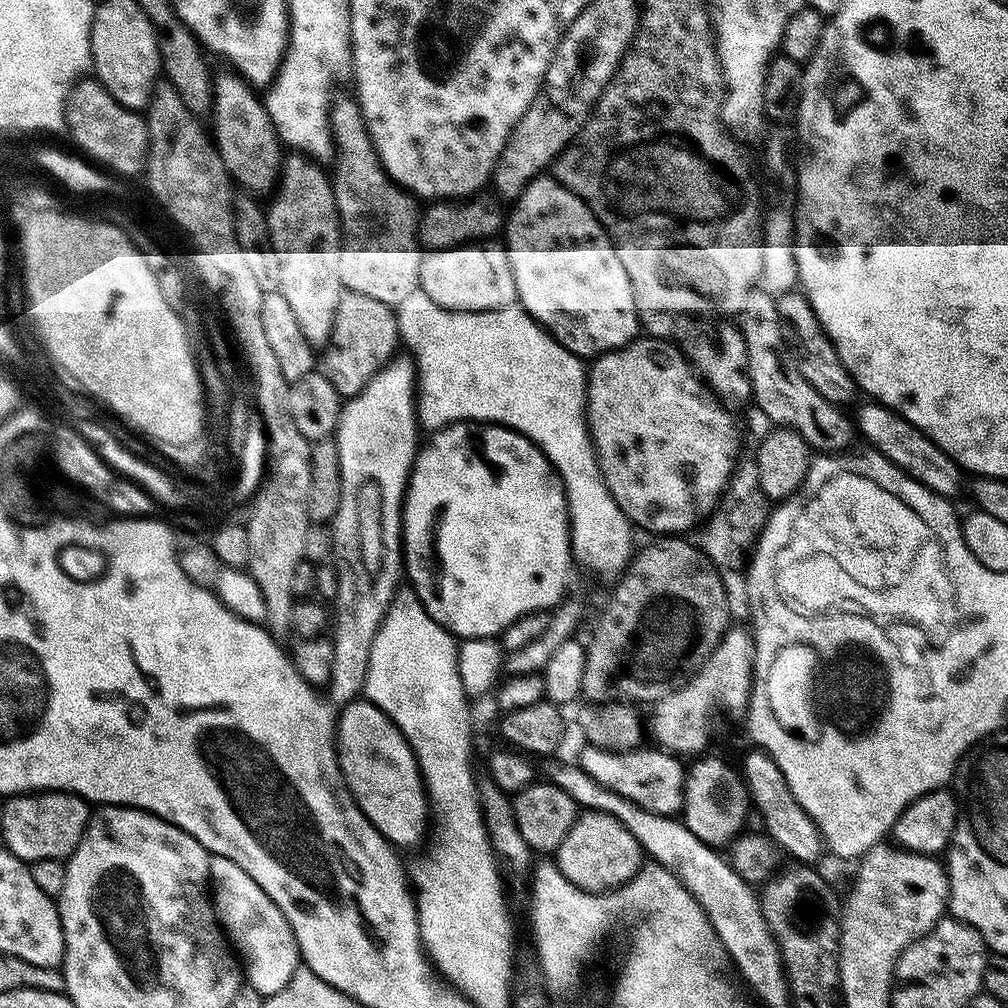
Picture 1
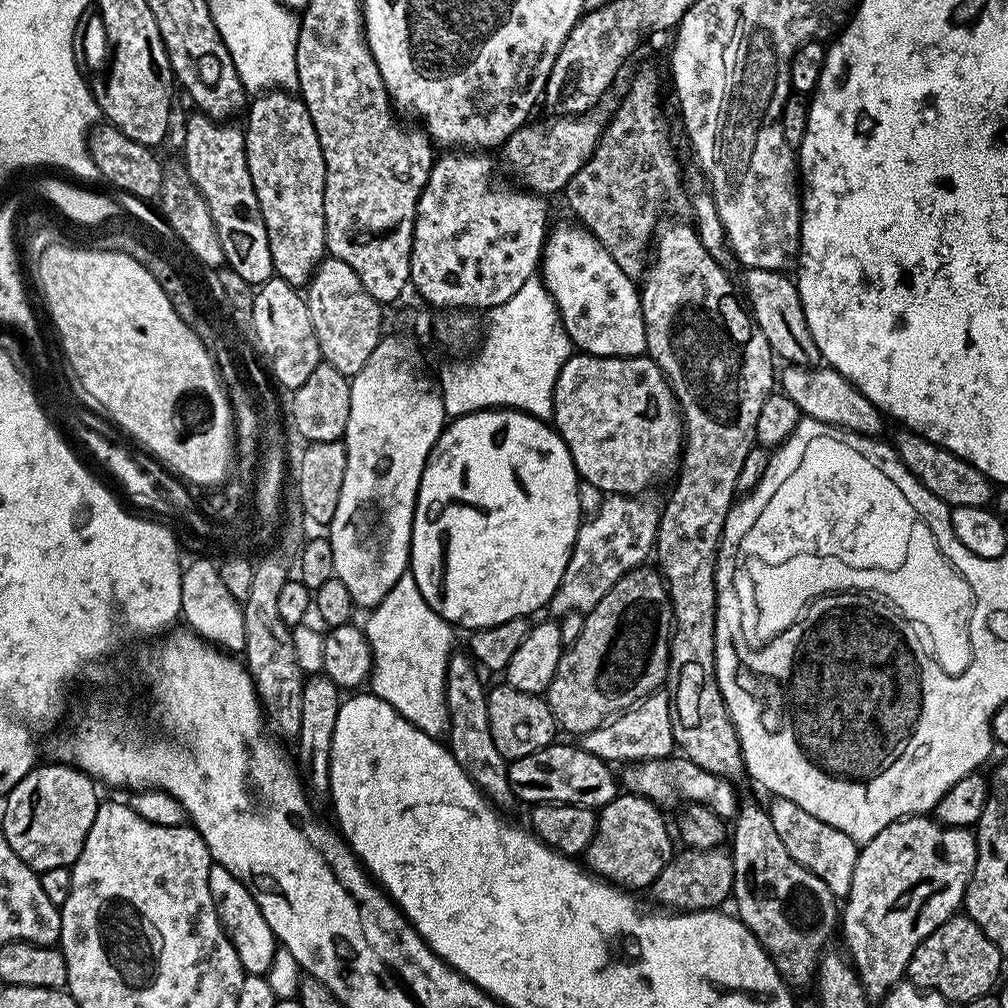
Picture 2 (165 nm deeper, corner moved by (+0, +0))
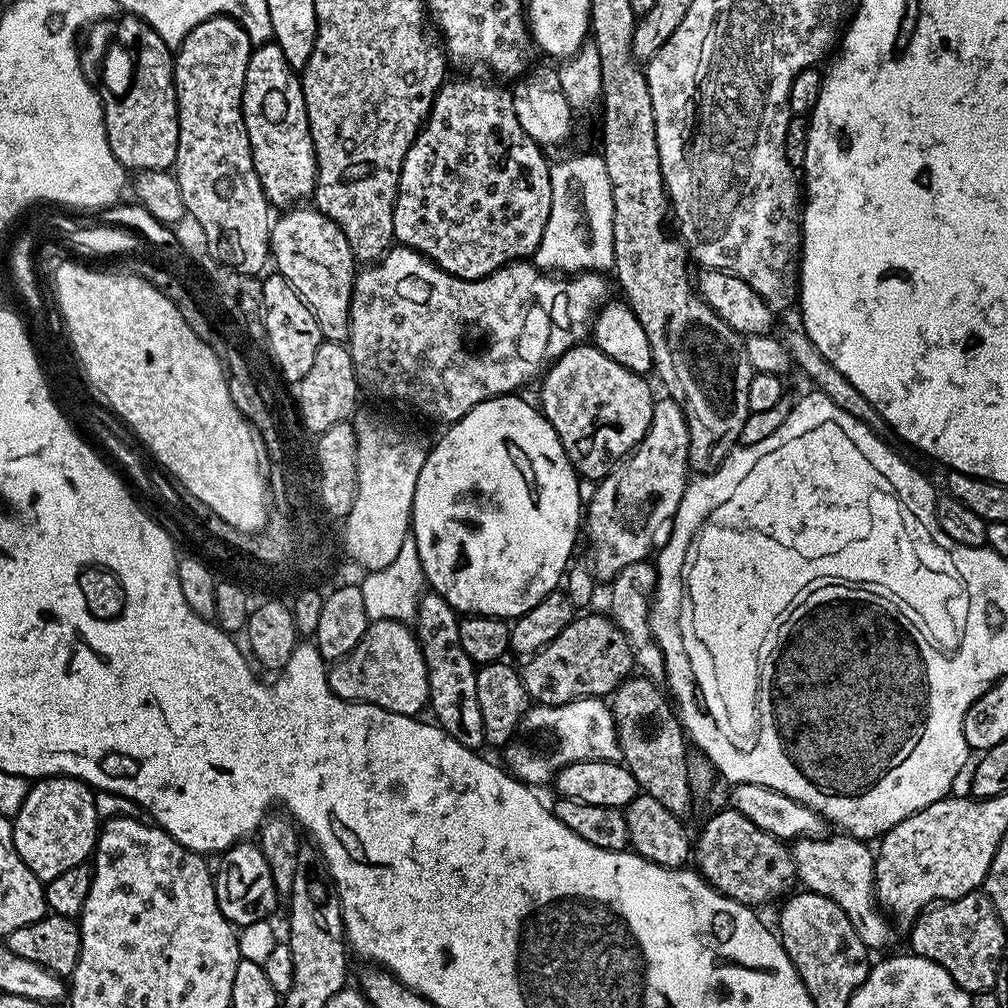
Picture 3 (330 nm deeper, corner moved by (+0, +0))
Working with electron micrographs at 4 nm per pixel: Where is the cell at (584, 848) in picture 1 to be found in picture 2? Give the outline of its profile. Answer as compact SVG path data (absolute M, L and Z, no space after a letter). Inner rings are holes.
M630 791L617 794L605 808L599 809L596 833L582 854L588 871L625 890L651 889L654 878L662 874L666 862L674 855L674 836L669 821L667 824L660 812L663 812L661 805L644 796Z

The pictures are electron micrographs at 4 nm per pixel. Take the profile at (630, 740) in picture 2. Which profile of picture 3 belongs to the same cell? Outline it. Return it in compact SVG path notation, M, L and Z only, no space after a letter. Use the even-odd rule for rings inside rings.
M600 698L571 700L558 706L536 704L529 707L520 729L503 752L507 771L529 786L555 781L556 773L579 760L621 759L616 720L612 717L611 707Z

